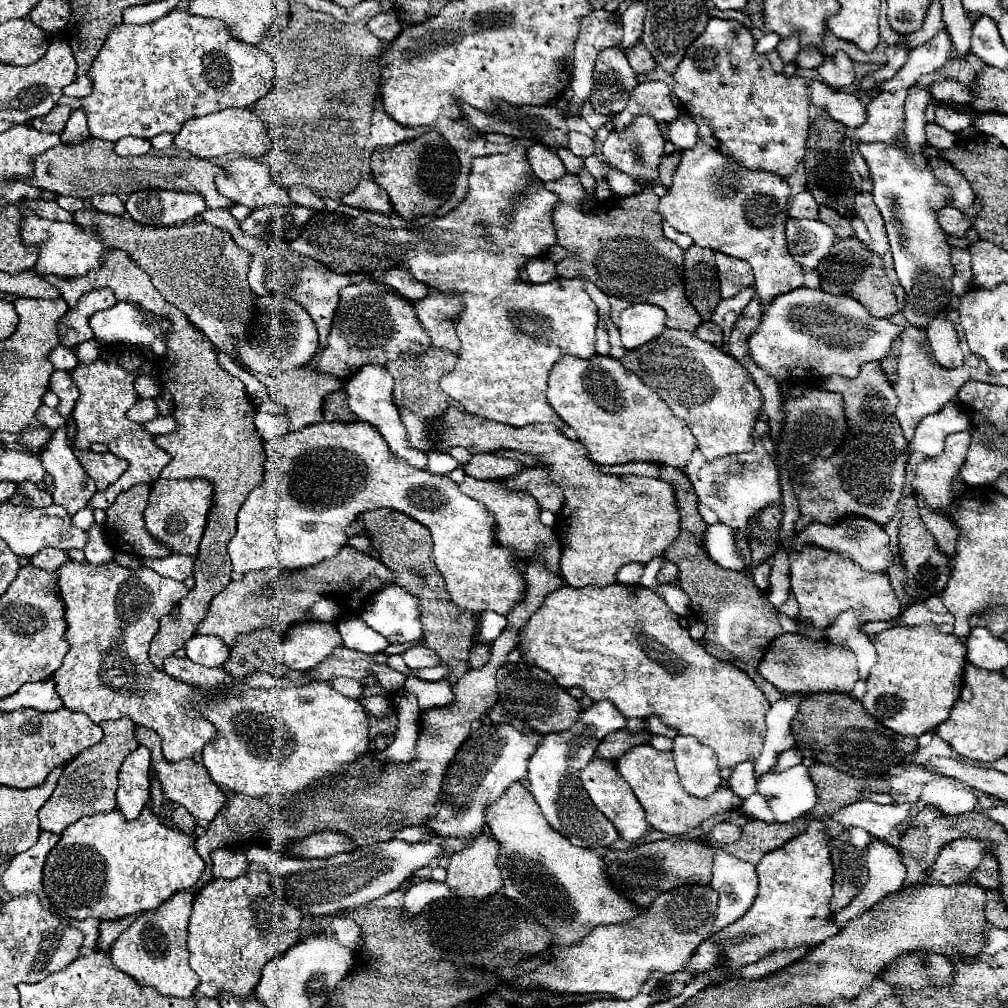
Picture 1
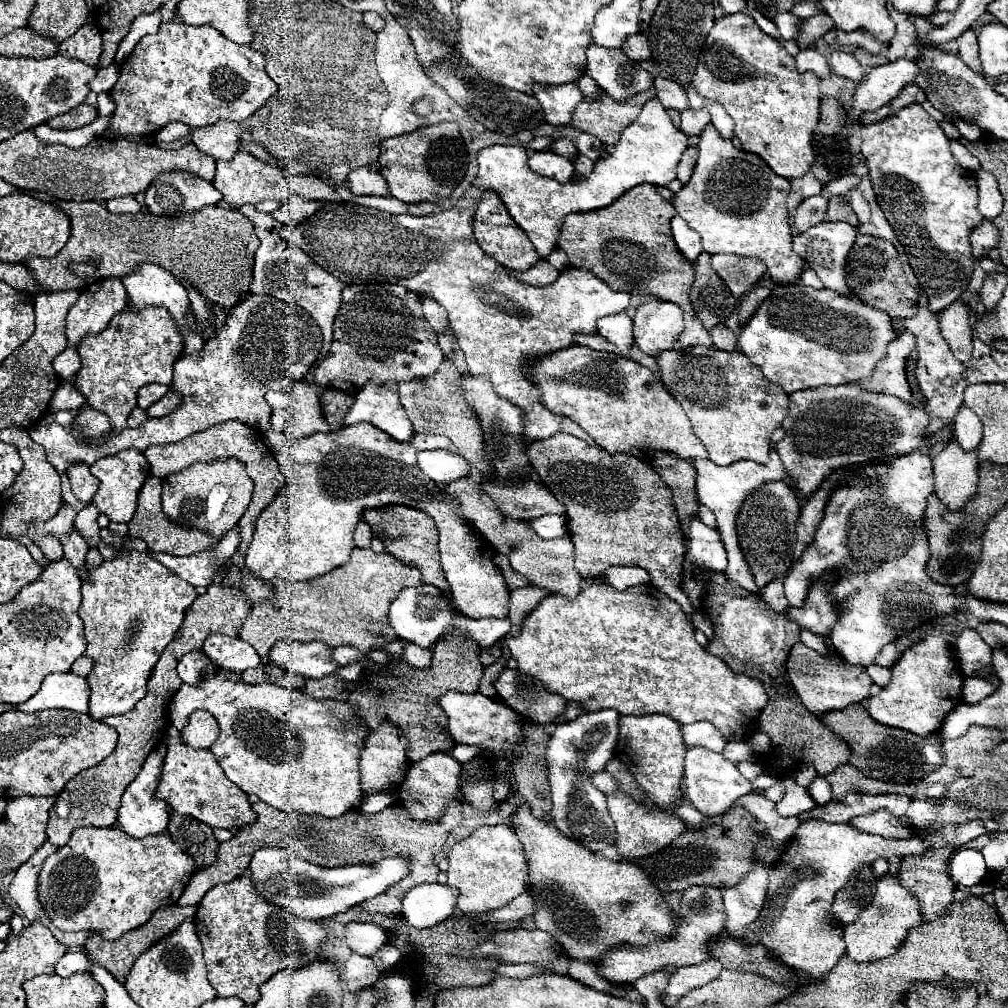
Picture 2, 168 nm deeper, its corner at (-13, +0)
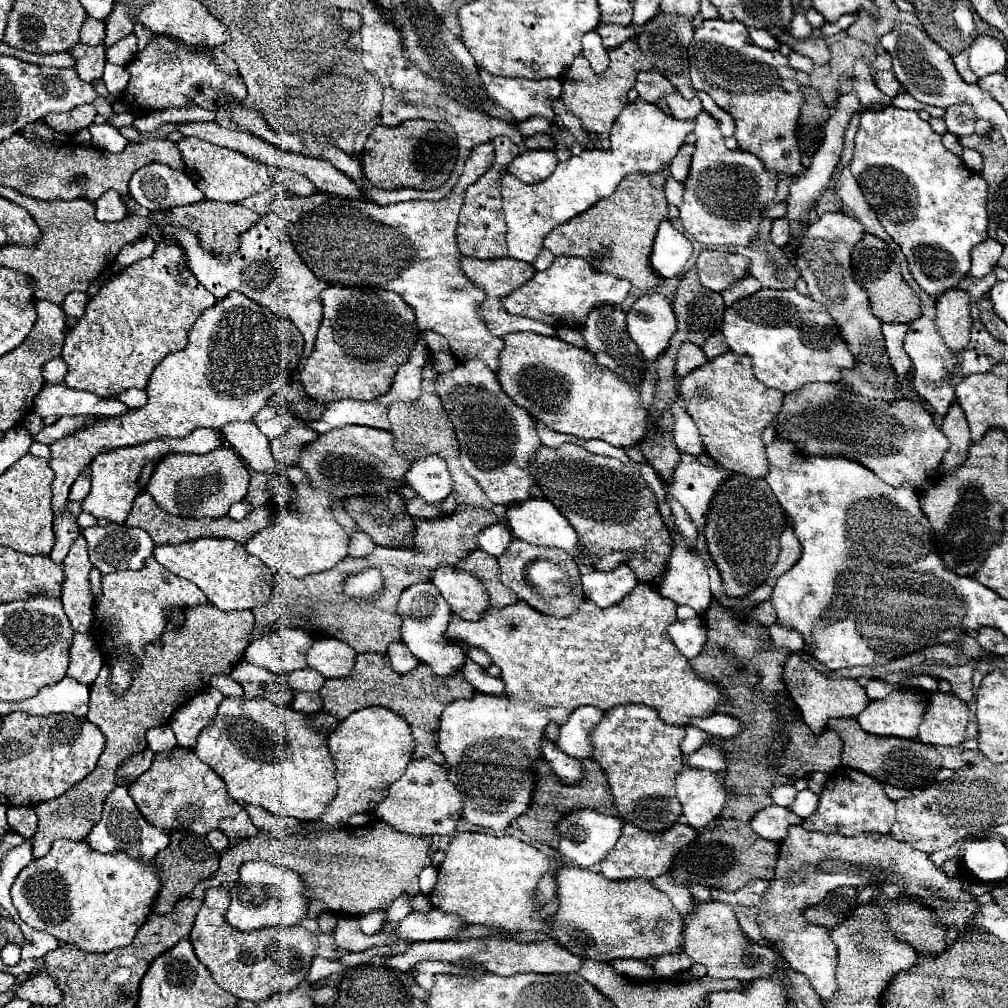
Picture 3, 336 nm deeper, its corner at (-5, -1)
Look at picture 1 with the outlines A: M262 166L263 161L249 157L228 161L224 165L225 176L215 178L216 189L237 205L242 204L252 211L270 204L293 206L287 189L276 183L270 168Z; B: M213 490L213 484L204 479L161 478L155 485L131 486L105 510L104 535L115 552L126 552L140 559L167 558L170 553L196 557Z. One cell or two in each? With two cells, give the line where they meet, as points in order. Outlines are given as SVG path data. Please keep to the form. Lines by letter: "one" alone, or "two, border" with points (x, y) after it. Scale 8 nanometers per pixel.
A: one
B: two, border (151, 485), (143, 510), (145, 529), (169, 553)

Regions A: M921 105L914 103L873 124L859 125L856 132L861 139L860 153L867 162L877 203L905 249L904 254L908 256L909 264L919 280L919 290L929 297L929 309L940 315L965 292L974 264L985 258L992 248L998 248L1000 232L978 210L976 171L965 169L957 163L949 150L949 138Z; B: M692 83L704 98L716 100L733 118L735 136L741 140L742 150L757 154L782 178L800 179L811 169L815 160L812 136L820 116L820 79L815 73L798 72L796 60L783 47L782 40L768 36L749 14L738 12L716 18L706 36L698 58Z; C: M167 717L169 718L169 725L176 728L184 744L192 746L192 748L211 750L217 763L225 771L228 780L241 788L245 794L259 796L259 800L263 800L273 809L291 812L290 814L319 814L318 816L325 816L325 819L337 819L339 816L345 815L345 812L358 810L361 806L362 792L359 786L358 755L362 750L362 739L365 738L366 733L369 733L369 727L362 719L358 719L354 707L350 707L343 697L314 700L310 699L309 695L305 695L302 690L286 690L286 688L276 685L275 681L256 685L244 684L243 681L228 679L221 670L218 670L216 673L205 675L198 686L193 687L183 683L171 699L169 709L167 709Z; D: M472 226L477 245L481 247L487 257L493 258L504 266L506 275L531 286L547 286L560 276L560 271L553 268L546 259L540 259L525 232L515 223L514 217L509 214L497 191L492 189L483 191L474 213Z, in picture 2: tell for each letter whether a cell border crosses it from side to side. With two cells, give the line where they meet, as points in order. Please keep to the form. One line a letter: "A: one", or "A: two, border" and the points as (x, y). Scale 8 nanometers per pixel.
A: two, border (984, 219), (969, 235), (971, 253), (976, 261)
B: one
C: two, border (179, 733), (195, 710), (206, 710), (218, 725), (218, 735), (209, 748)
D: two, border (539, 258), (534, 264), (522, 270), (504, 267)

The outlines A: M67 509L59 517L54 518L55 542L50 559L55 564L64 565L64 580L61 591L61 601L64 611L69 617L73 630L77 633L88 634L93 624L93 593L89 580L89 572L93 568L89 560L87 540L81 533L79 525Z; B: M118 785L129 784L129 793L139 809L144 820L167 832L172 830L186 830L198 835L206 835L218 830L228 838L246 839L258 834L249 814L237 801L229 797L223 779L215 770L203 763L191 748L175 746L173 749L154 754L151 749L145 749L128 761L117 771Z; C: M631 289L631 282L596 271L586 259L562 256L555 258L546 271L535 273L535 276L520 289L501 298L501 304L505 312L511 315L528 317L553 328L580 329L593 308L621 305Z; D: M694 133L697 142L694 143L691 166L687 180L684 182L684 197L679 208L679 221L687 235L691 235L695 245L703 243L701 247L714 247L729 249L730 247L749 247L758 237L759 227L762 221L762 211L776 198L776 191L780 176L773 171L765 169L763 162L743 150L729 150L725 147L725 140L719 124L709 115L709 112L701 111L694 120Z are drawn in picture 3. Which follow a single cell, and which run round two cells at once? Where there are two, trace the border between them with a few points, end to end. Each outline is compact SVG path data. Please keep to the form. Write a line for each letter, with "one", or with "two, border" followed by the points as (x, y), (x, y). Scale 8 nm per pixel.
A: two, border (80, 532), (72, 540), (62, 560), (62, 564)
B: two, border (154, 754), (149, 767), (129, 784)
C: one
D: one

